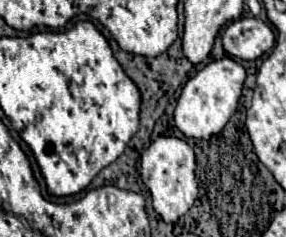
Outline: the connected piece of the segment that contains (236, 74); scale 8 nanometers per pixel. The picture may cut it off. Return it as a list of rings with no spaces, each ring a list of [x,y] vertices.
[[[221,58],[209,62],[183,86],[175,106],[175,126],[189,138],[209,140],[213,134],[223,130],[231,114],[237,110],[243,82],[245,82],[245,68],[233,58]]]

